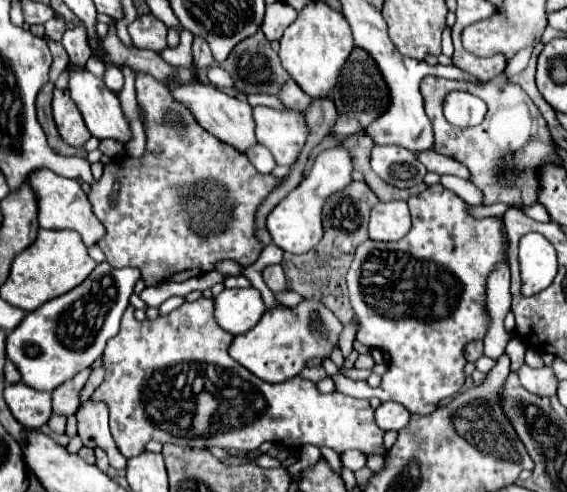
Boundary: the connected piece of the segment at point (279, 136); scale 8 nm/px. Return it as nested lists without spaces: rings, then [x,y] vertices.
[[[256,106],[254,122],[256,140],[272,152],[276,164],[292,166],[300,156],[308,136],[304,114],[290,108],[276,110],[268,106]]]

